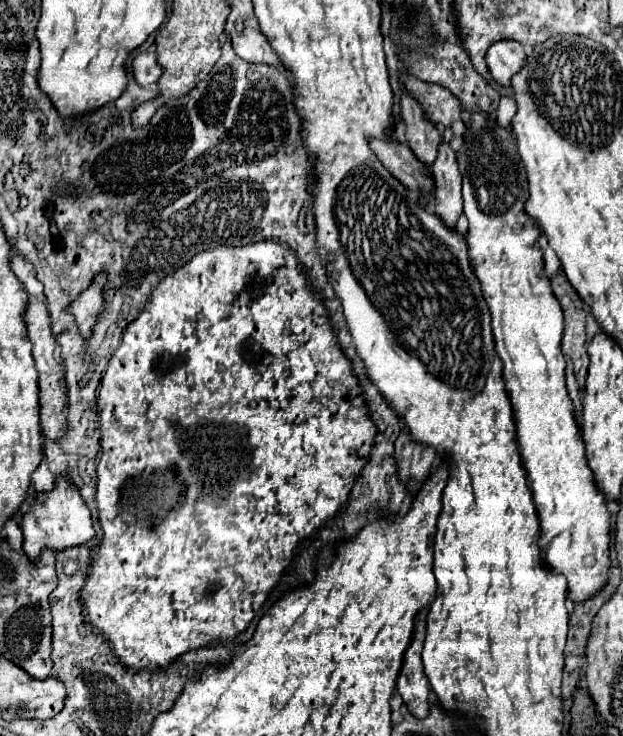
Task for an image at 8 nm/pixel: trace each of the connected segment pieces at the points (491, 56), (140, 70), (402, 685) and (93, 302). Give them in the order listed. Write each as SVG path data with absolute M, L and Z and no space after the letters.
M497 40L485 54L485 62L493 80L503 86L509 86L511 78L519 72L519 66L523 66L523 58L525 48L513 40Z
M153 48L139 52L135 56L131 68L133 68L133 78L139 82L139 86L153 86L161 76L161 68L157 64Z
M423 608L415 618L415 632L411 644L403 654L403 666L397 678L397 690L403 702L409 706L409 712L419 718L423 718L429 708L427 676L423 672L423 662L421 662L421 646L425 638L425 616L427 616L427 608Z
M99 272L93 282L89 284L89 288L85 288L75 300L71 300L65 306L65 312L71 314L75 318L75 324L81 332L83 342L87 344L93 336L93 326L97 324L99 316L105 310L105 288L107 288L107 274Z

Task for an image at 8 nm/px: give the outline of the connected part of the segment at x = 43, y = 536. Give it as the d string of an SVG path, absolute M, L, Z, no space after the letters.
M63 472L55 478L53 488L45 494L35 494L31 498L29 512L21 514L21 532L23 532L23 550L31 560L37 560L43 548L51 548L53 552L63 550L67 546L77 546L95 536L89 508L85 506L79 488L69 480Z

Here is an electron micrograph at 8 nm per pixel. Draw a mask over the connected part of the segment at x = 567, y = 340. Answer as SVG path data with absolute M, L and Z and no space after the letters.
M557 274L553 280L553 292L555 298L559 300L563 314L565 314L565 330L563 330L563 340L561 340L561 348L565 352L565 356L571 358L573 366L575 366L575 376L581 376L579 382L585 384L585 376L587 376L587 366L589 366L589 356L585 354L585 320L587 320L587 312L583 308L581 298L573 292L573 288L569 286L565 274Z

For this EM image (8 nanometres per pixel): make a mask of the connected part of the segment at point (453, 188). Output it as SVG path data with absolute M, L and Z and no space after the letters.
M441 142L437 150L437 158L431 166L435 176L435 214L447 224L455 226L457 216L463 210L461 198L461 174L457 170L457 156L449 142Z

